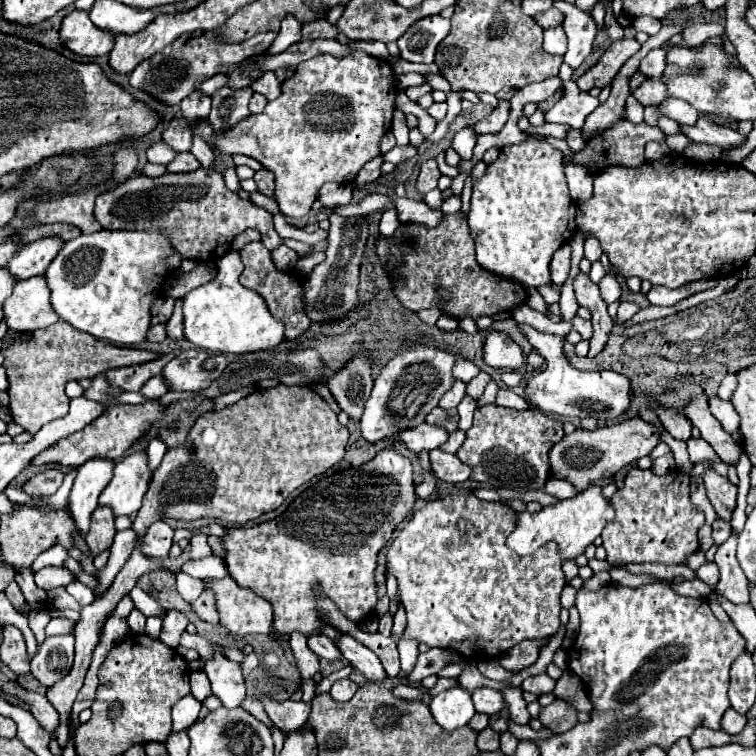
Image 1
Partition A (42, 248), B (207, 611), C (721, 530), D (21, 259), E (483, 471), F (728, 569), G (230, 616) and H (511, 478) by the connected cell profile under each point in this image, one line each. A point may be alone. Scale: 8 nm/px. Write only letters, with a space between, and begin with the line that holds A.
A D
B
C
E H
F
G

